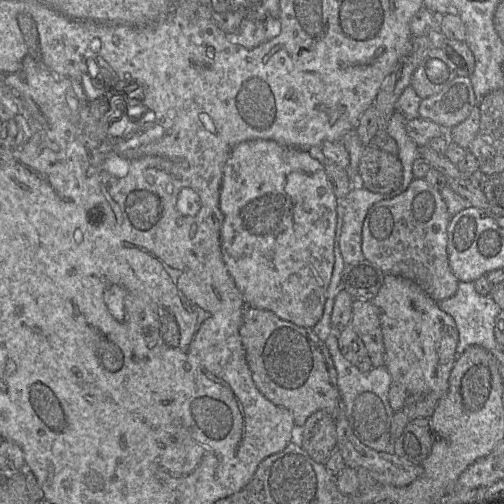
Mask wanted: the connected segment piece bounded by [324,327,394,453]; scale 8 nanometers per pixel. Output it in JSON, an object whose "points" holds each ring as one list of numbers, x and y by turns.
{"points":[[333,327,331,334,324,341,337,371,337,384,341,405,350,424,353,434,367,447,381,452,393,452,393,441,390,428,394,410,389,403,389,388,392,378,385,366,373,367,368,372,360,371,344,358,338,345,341,329]]}

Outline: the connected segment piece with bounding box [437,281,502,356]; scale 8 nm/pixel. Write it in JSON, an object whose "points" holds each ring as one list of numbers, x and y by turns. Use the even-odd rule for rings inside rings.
{"points":[[459,281,456,293,447,299,437,302,438,307,451,315,457,325,459,340,456,348,457,356,469,346,478,345,487,350,493,350,499,344,495,338,495,319,502,310,490,295,477,293,473,282]]}

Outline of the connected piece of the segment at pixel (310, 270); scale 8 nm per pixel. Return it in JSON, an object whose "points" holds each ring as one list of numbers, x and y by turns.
{"points":[[249,140,240,142,232,149,225,163,219,203,223,214,221,227,222,258,248,307,270,310,279,318,290,321,297,326,313,328,323,315,327,298,327,288,331,280,335,262,334,238,337,224,337,197,331,188,324,165,307,150,284,146,273,140]]}

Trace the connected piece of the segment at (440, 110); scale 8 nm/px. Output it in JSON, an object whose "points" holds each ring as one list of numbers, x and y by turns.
{"points":[[457,75,438,93,422,99,418,111,420,117,450,130,469,116,475,104,470,77]]}

